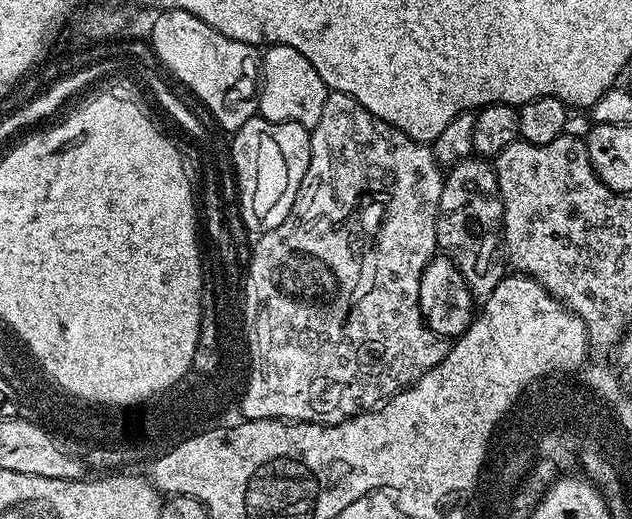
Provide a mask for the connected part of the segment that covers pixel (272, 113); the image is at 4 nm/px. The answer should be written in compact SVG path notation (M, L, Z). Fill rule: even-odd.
M272 44L261 53L257 115L268 122L296 122L313 130L316 122L320 122L320 114L324 114L327 95L324 78L316 74L316 66L300 50L292 50L287 44Z

